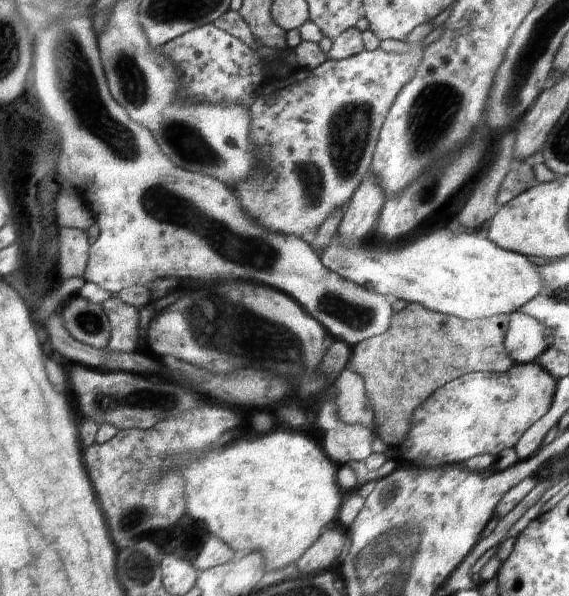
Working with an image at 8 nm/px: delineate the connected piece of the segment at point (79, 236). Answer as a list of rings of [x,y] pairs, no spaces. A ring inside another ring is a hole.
[[[79,228],[60,229],[60,274],[66,279],[83,277],[90,263],[92,243],[87,230]]]

